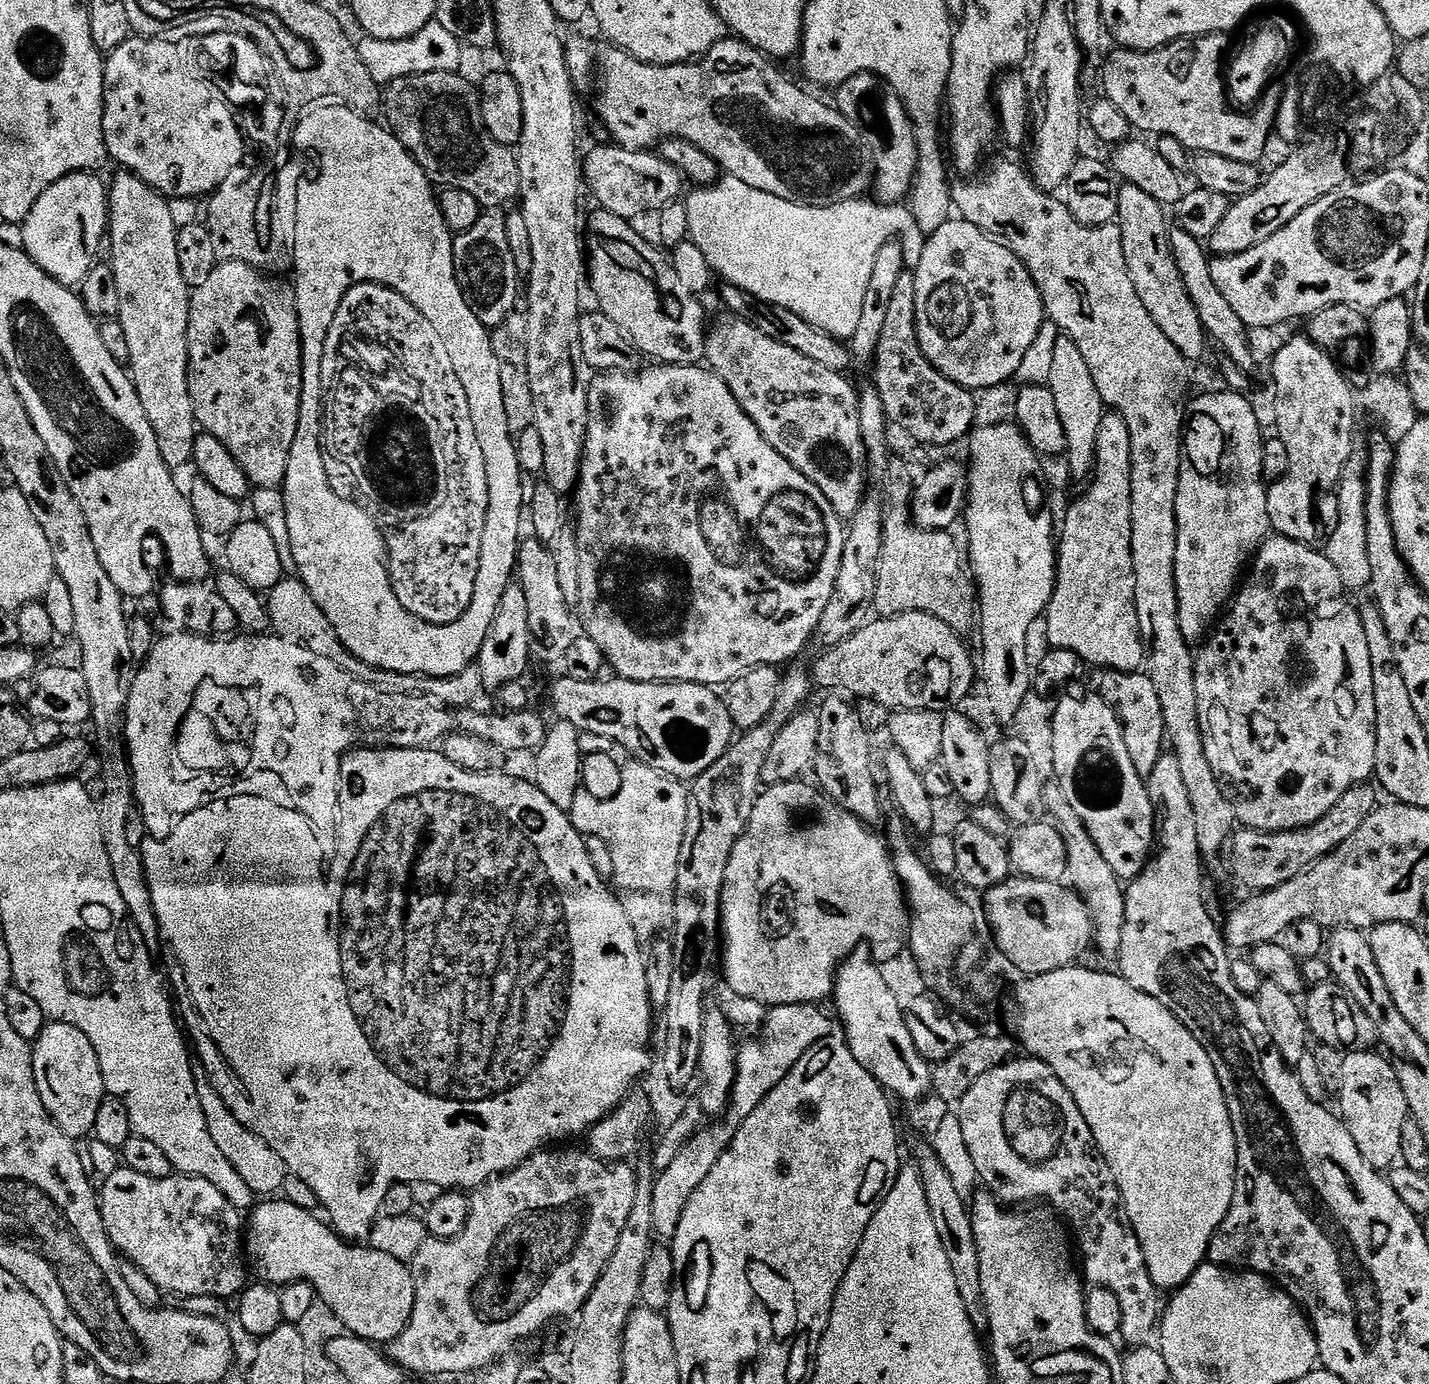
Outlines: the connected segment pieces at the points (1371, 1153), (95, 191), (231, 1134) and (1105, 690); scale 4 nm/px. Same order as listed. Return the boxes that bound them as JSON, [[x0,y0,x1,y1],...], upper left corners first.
[[1339,1050,1410,1170],[22,171,109,286],[196,1074,290,1198],[1098,670,1166,777]]

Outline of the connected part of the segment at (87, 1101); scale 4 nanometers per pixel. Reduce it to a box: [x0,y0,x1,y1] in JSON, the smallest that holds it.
[32,1022,106,1141]

